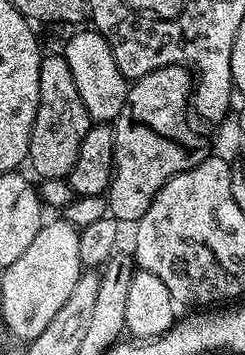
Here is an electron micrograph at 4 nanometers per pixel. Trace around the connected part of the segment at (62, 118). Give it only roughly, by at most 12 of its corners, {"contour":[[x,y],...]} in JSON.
{"contour":[[63,54],[38,70],[27,163],[67,178],[94,121]]}

